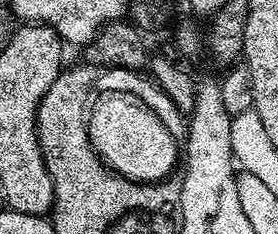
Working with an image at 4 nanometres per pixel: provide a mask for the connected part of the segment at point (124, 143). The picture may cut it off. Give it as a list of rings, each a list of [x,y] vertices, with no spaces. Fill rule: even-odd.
[[[110,89],[93,98],[90,110],[90,142],[102,161],[114,172],[129,181],[165,181],[171,176],[174,164],[180,161],[180,145],[174,142],[168,126],[162,117],[142,97],[126,89]]]

